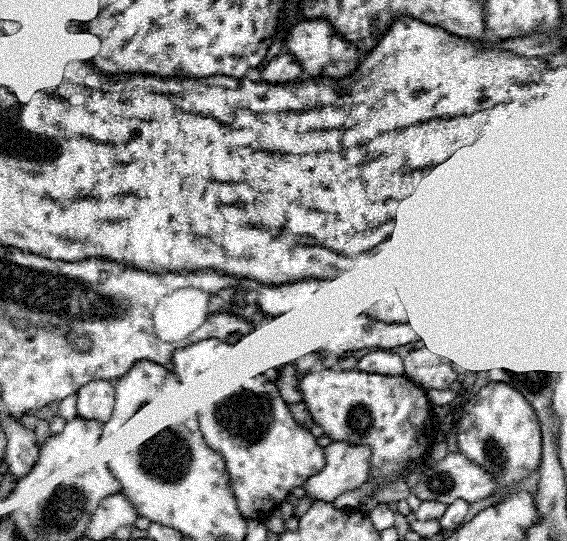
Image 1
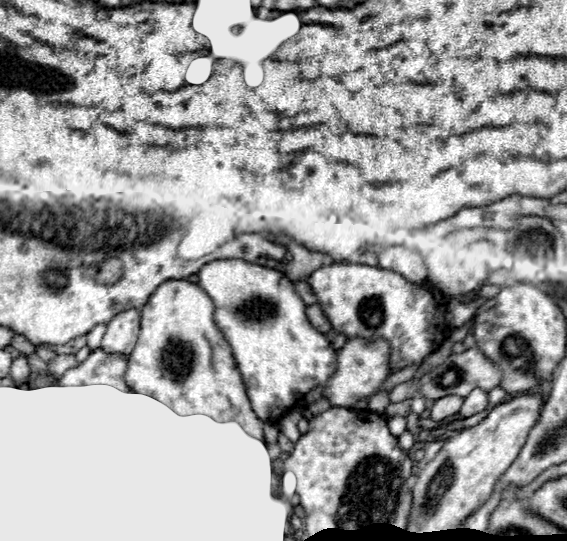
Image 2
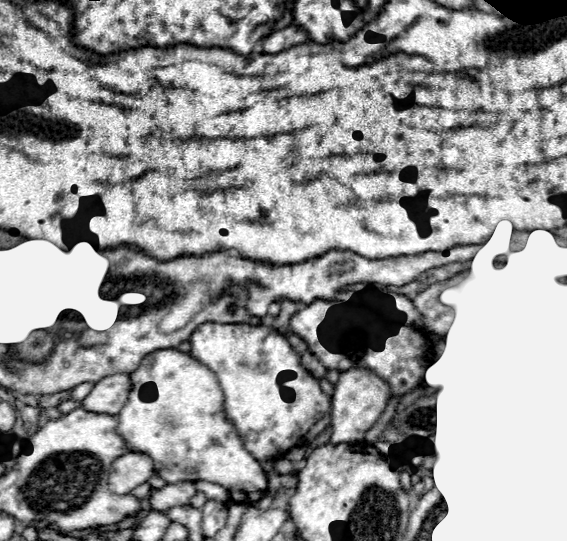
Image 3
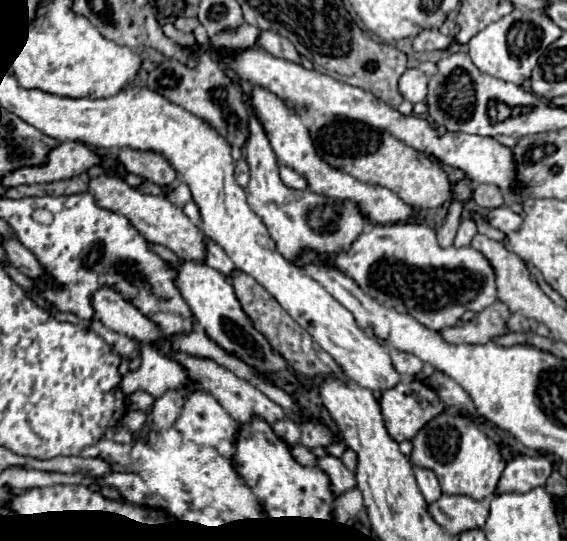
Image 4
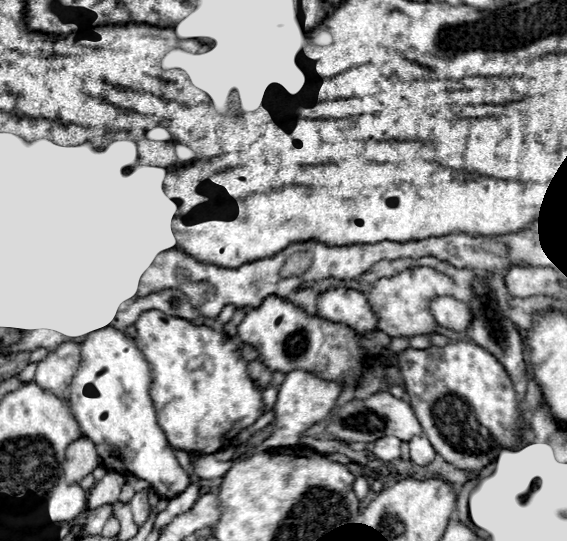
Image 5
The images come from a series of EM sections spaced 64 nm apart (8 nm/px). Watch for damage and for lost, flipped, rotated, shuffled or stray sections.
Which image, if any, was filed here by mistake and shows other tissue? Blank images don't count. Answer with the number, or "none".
4

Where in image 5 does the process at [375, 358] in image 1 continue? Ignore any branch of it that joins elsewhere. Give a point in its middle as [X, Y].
[349, 307]

